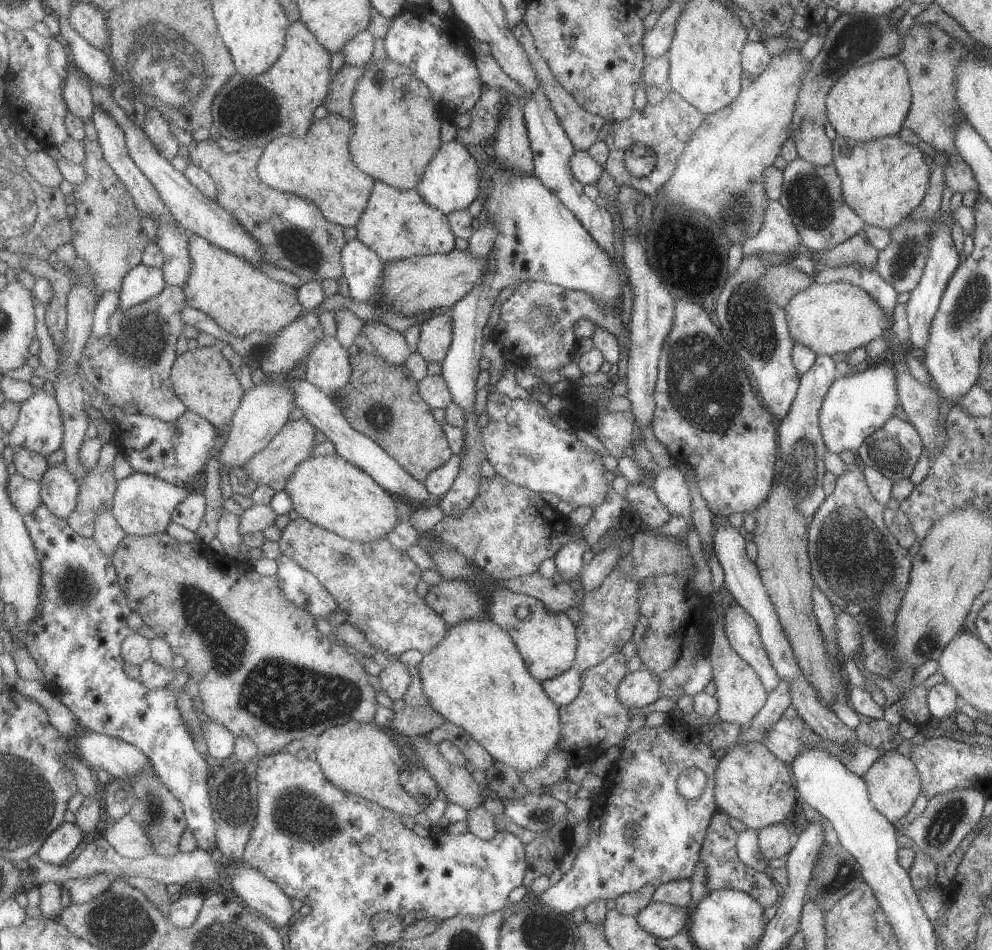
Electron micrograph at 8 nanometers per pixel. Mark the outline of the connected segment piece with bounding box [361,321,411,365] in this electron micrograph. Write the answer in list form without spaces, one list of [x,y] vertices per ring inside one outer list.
[[[365,322],[361,334],[365,334],[377,352],[392,365],[405,365],[411,348],[407,345],[405,334],[378,322]]]

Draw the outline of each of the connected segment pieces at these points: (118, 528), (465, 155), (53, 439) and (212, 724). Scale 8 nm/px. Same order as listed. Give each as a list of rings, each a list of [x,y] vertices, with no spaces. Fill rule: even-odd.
[[[111,508],[102,509],[98,513],[97,524],[94,528],[94,539],[100,544],[102,551],[112,560],[115,551],[120,547],[128,532],[119,524]]]
[[[457,139],[443,143],[416,189],[430,205],[441,209],[445,214],[467,211],[467,208],[480,198],[479,194],[482,191],[478,159]]]
[[[39,389],[22,409],[15,428],[7,435],[13,447],[27,447],[49,458],[64,443],[64,416],[56,397]]]
[[[208,720],[202,733],[210,756],[225,762],[234,759],[236,736],[223,723]]]

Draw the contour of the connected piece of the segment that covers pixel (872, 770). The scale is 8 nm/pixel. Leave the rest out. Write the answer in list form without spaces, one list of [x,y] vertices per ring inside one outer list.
[[[896,749],[881,754],[865,771],[862,779],[865,781],[870,803],[892,823],[908,812],[921,793],[920,778],[913,761]]]

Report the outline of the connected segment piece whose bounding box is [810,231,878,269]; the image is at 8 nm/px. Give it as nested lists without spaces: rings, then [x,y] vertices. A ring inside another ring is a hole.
[[[863,231],[830,249],[811,251],[810,259],[820,265],[830,267],[854,266],[873,269],[878,250],[866,239]]]

